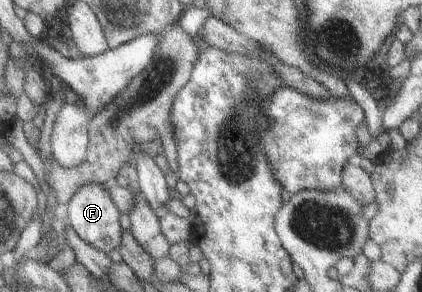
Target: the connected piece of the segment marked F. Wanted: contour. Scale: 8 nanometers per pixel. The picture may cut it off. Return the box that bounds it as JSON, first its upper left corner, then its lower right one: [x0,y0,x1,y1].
[66,184,124,253]

